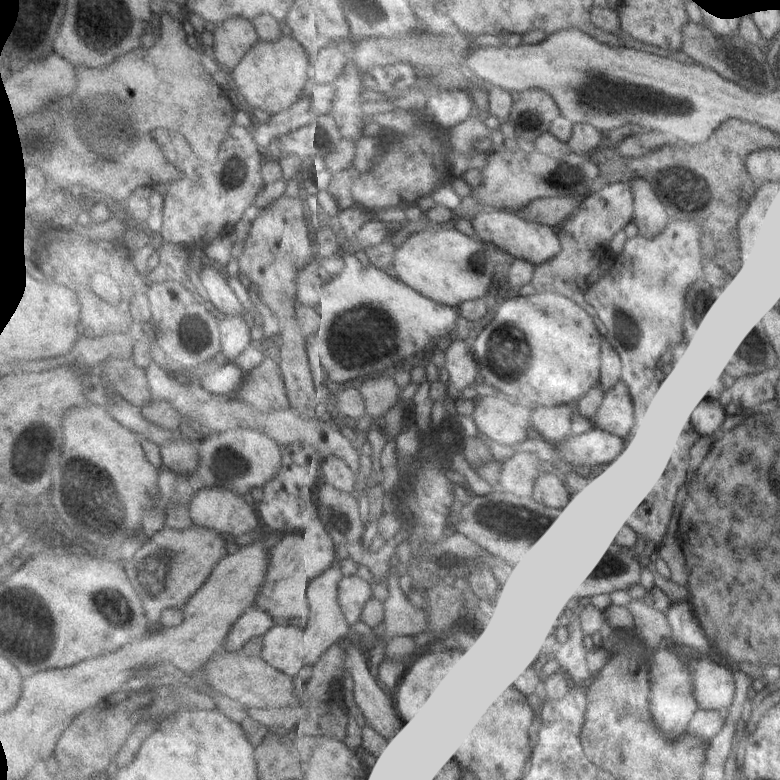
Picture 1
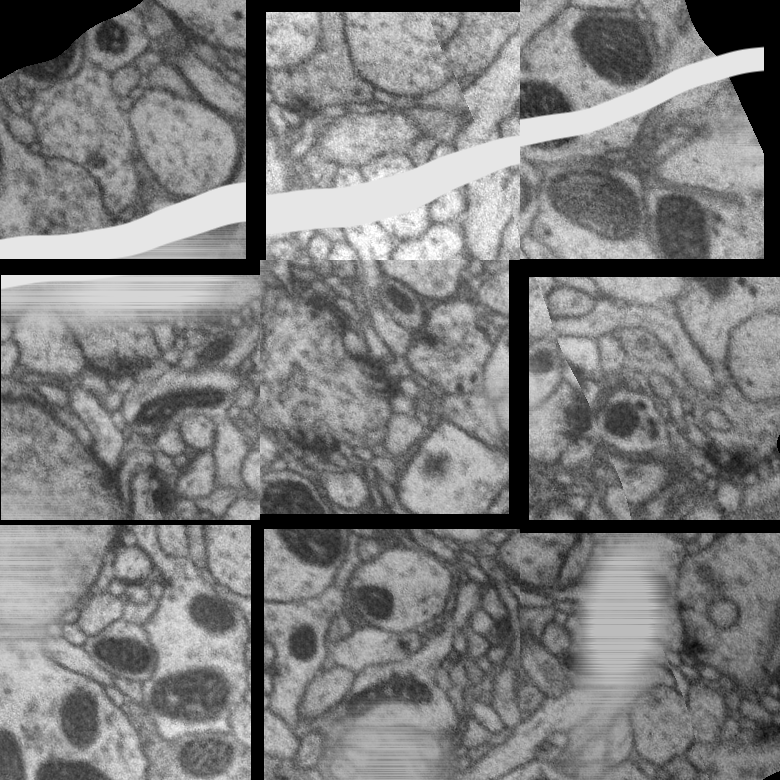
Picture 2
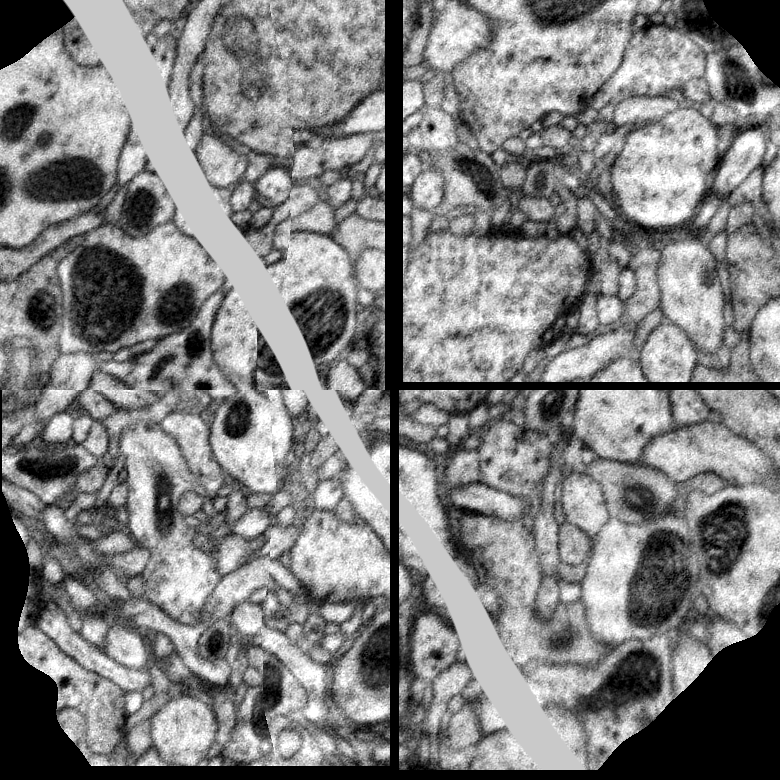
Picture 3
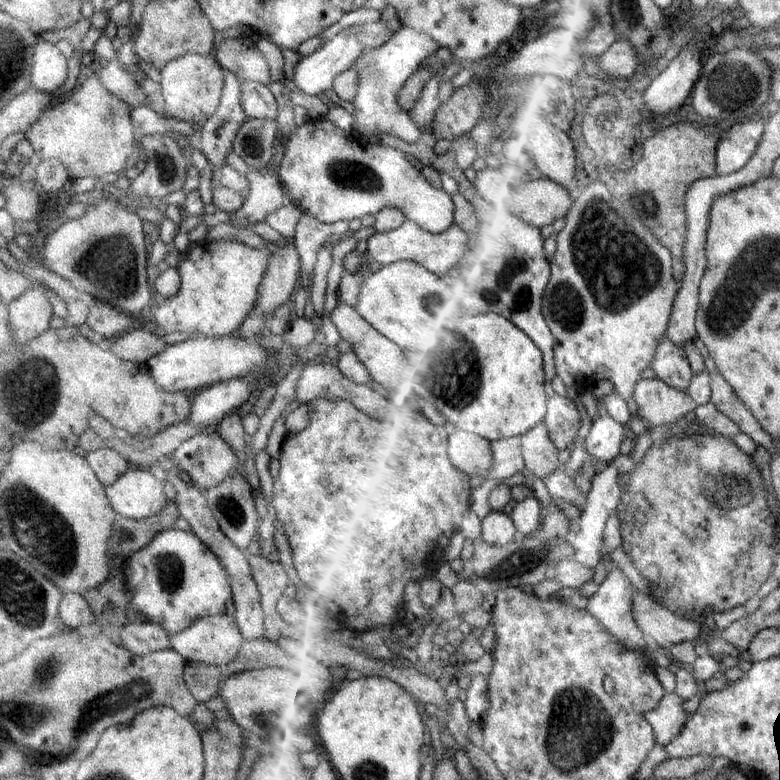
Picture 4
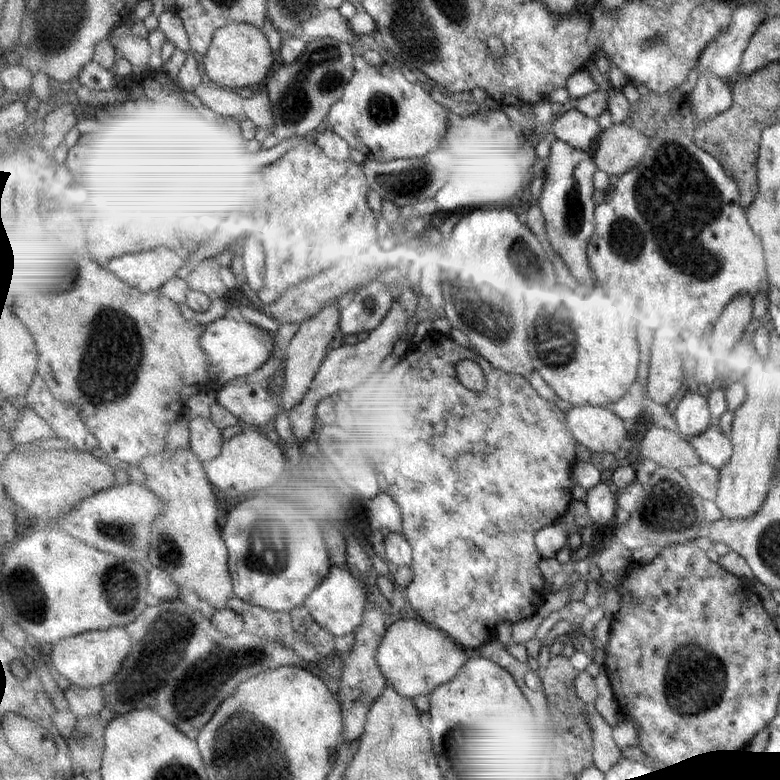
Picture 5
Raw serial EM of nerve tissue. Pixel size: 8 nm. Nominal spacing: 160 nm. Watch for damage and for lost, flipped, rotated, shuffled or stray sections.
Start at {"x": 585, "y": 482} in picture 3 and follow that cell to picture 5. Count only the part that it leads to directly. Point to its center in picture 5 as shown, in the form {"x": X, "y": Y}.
{"x": 249, "y": 463}

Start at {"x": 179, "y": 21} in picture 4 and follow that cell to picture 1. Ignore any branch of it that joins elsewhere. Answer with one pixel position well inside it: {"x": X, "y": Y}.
{"x": 233, "y": 39}

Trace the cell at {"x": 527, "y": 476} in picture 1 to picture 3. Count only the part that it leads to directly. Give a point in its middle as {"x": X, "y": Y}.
{"x": 355, "y": 231}

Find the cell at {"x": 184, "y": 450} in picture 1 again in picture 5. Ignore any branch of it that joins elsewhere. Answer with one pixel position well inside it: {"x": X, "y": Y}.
{"x": 207, "y": 441}

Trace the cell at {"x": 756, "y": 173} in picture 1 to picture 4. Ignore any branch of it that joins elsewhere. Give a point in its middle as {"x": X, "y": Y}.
{"x": 737, "y": 146}

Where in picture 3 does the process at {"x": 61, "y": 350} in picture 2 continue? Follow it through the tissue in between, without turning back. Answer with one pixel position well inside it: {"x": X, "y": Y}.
{"x": 458, "y": 29}

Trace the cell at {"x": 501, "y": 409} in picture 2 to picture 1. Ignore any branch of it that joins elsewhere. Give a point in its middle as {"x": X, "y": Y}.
{"x": 267, "y": 388}

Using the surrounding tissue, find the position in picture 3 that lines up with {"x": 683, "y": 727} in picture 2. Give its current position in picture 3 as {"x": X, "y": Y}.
{"x": 177, "y": 757}

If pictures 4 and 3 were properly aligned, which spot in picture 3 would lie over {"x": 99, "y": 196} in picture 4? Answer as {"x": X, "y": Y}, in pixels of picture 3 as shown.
{"x": 327, "y": 718}

